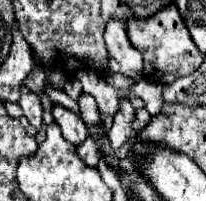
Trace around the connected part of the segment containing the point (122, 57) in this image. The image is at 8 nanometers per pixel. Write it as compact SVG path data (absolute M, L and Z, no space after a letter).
M110 20L104 32L104 40L108 48L108 70L138 80L142 76L142 56L132 48L126 36L126 22Z

